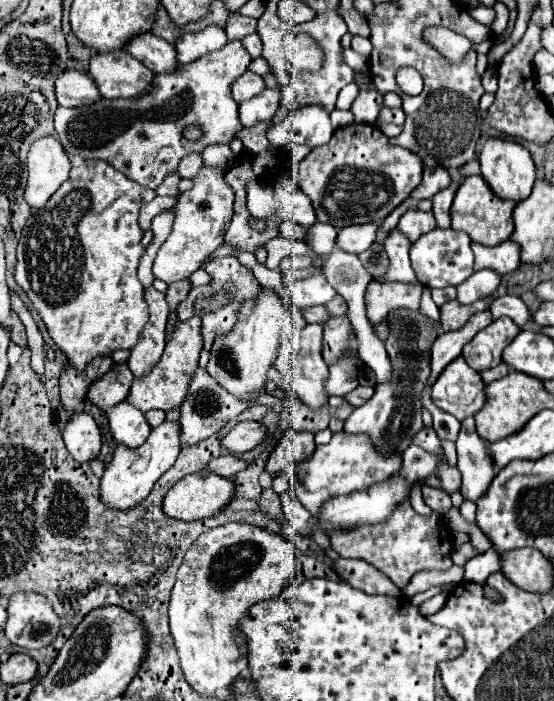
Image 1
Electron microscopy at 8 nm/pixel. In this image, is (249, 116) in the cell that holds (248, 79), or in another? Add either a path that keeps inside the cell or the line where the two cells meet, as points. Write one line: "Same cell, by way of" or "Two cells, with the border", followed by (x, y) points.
Two cells, with the border (239, 103), (245, 103), (247, 100), (252, 100), (254, 97), (261, 95), (261, 92), (264, 92), (266, 87)

